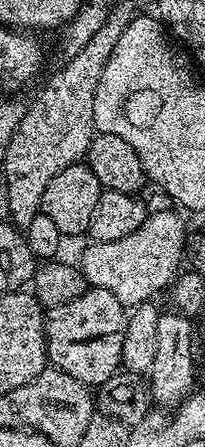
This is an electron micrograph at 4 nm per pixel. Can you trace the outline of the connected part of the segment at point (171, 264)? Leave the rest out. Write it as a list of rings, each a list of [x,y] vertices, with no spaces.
[[[151,211],[140,226],[140,230],[132,230],[132,234],[128,234],[124,238],[116,238],[116,242],[87,243],[87,248],[82,252],[82,262],[80,261],[80,269],[87,285],[108,290],[108,294],[116,294],[118,301],[127,306],[153,301],[154,295],[161,288],[169,289],[183,267],[188,237],[185,222],[177,216],[177,214],[179,215],[177,211],[174,212]]]

